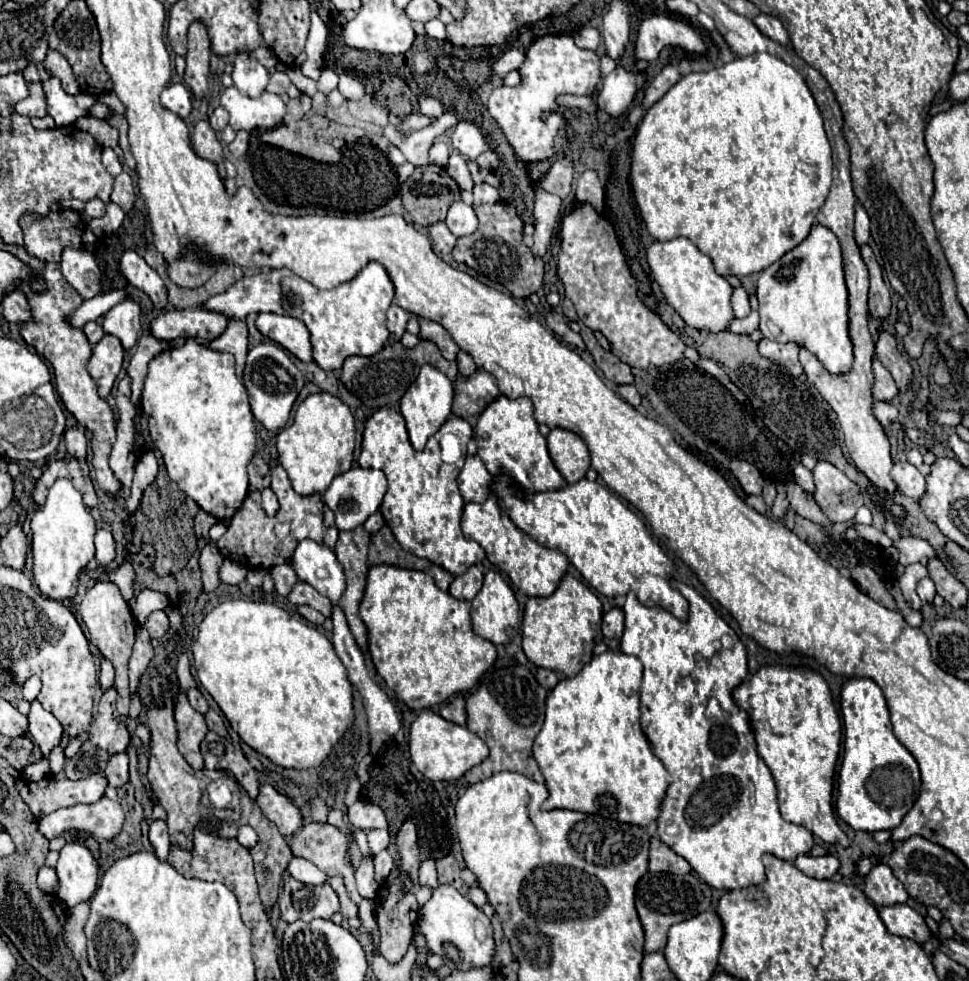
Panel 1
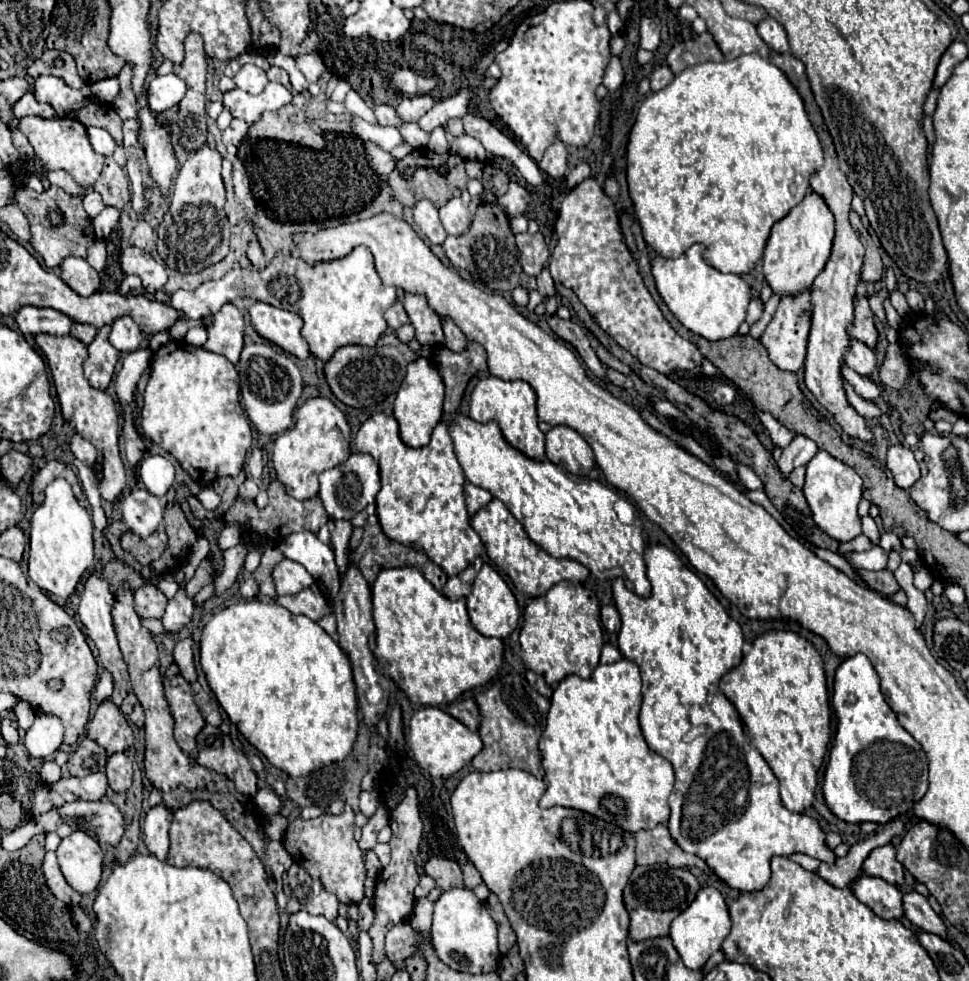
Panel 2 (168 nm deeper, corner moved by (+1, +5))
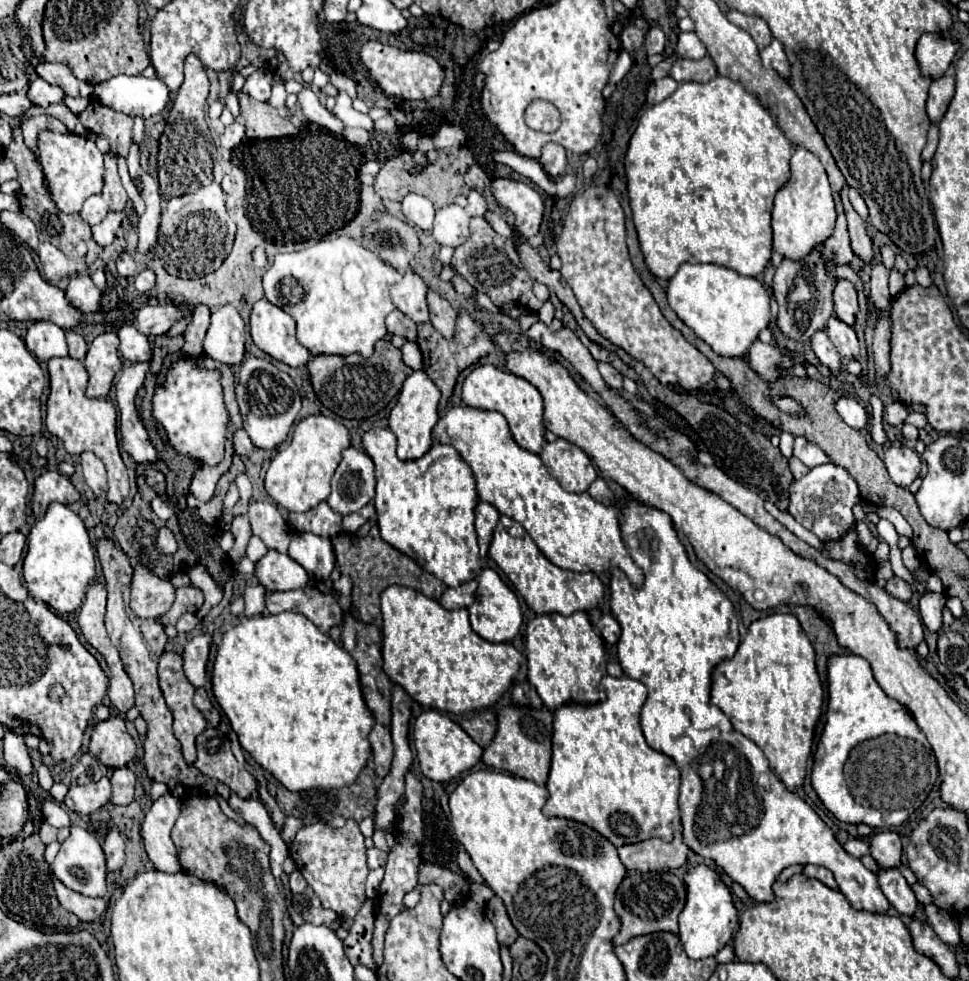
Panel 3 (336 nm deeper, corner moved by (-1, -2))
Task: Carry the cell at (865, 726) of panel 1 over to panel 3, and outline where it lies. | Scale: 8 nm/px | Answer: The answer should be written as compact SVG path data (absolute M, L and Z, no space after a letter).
M834 655L828 661L828 709L826 725L814 753L812 787L824 807L838 821L864 823L874 829L890 829L902 825L928 797L936 783L938 767L930 743L916 727L912 715L876 683L870 663L858 655Z

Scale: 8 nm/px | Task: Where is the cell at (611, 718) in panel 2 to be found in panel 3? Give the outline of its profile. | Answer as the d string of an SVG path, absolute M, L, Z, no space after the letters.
M602 677L606 701L600 703L566 703L554 711L552 735L552 767L546 789L550 793L544 815L566 817L602 833L616 847L640 843L650 837L673 839L674 829L680 827L678 787L680 771L670 757L650 749L640 729L640 709L646 701L646 687L630 677Z

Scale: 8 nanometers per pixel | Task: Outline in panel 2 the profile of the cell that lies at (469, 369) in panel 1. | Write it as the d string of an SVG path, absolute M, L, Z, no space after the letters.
M442 318L442 328L444 328L444 336L446 336L446 346L450 350L460 352L466 348L466 336L460 332L460 328L450 318Z

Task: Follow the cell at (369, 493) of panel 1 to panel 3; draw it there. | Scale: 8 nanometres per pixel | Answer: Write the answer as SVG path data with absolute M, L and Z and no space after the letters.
M348 447L332 477L332 493L326 503L344 515L356 513L374 499L374 463L364 451Z

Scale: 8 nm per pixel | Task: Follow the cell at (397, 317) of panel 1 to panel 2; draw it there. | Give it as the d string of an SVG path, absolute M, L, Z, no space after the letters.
M400 300L396 302L396 304L392 304L388 310L386 310L386 314L384 314L384 318L386 318L386 322L388 322L388 326L390 328L400 328L402 324L408 324L410 322L410 318L406 316L406 310L404 310L404 306L400 304Z

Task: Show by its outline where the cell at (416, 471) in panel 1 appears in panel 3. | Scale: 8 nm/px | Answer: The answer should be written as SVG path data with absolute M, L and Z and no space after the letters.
M372 427L362 437L362 447L370 455L376 465L376 497L374 505L378 511L378 527L382 539L416 559L426 571L432 571L438 579L442 579L448 587L458 587L468 579L476 579L476 571L480 569L478 541L474 531L474 507L478 503L476 483L470 467L464 463L460 453L452 445L436 443L432 449L414 461L402 461L396 457L396 435L388 427Z

